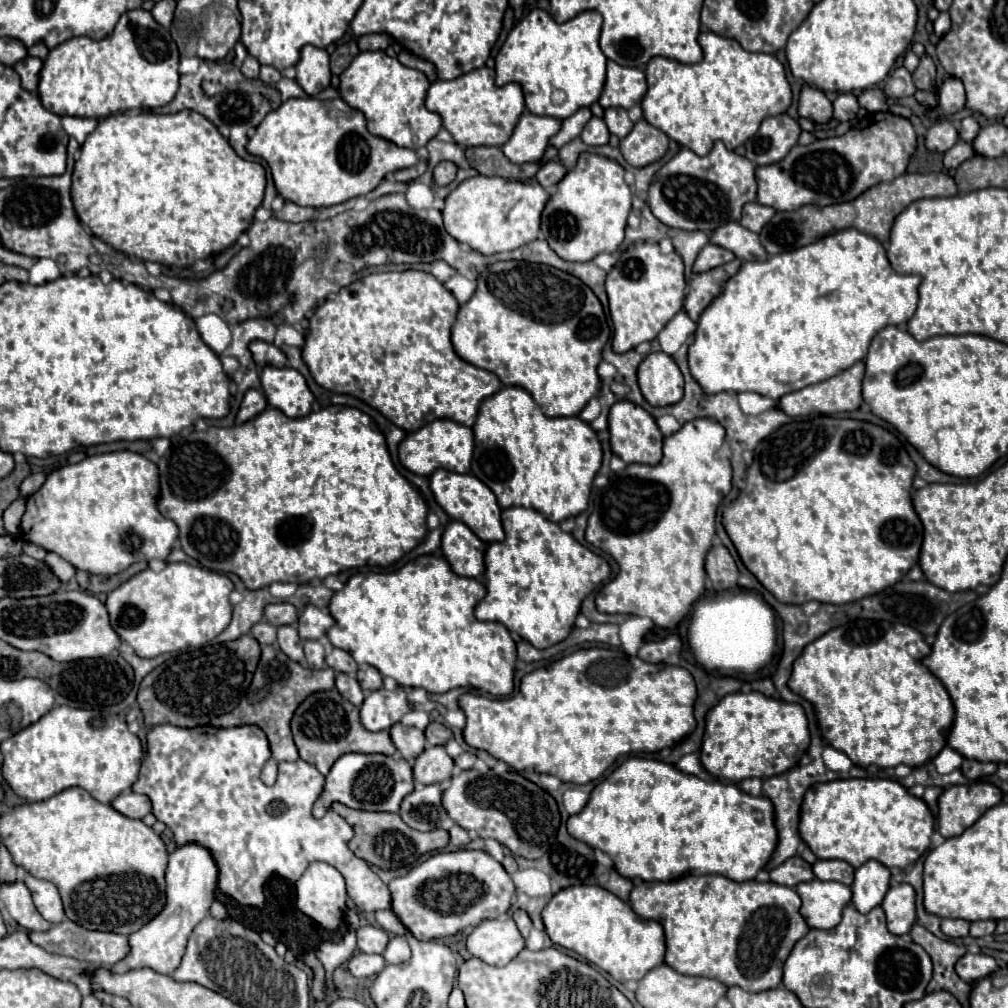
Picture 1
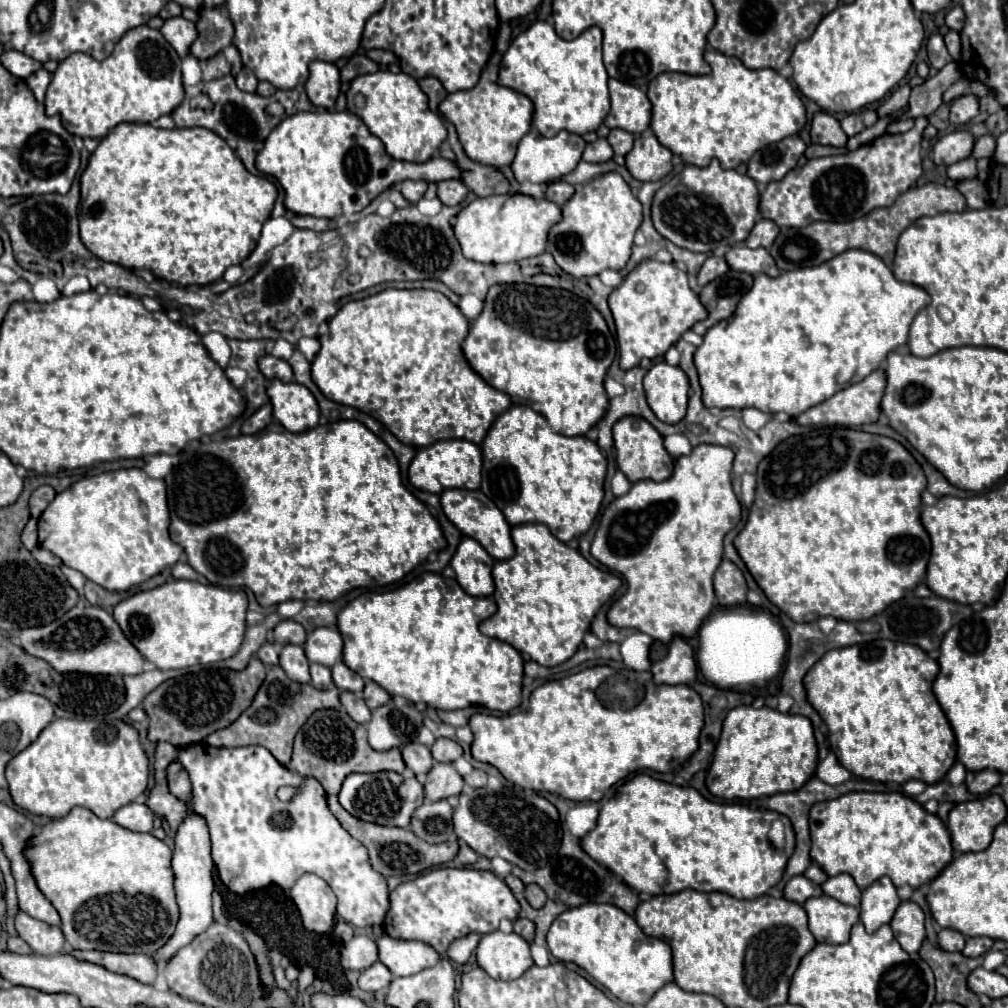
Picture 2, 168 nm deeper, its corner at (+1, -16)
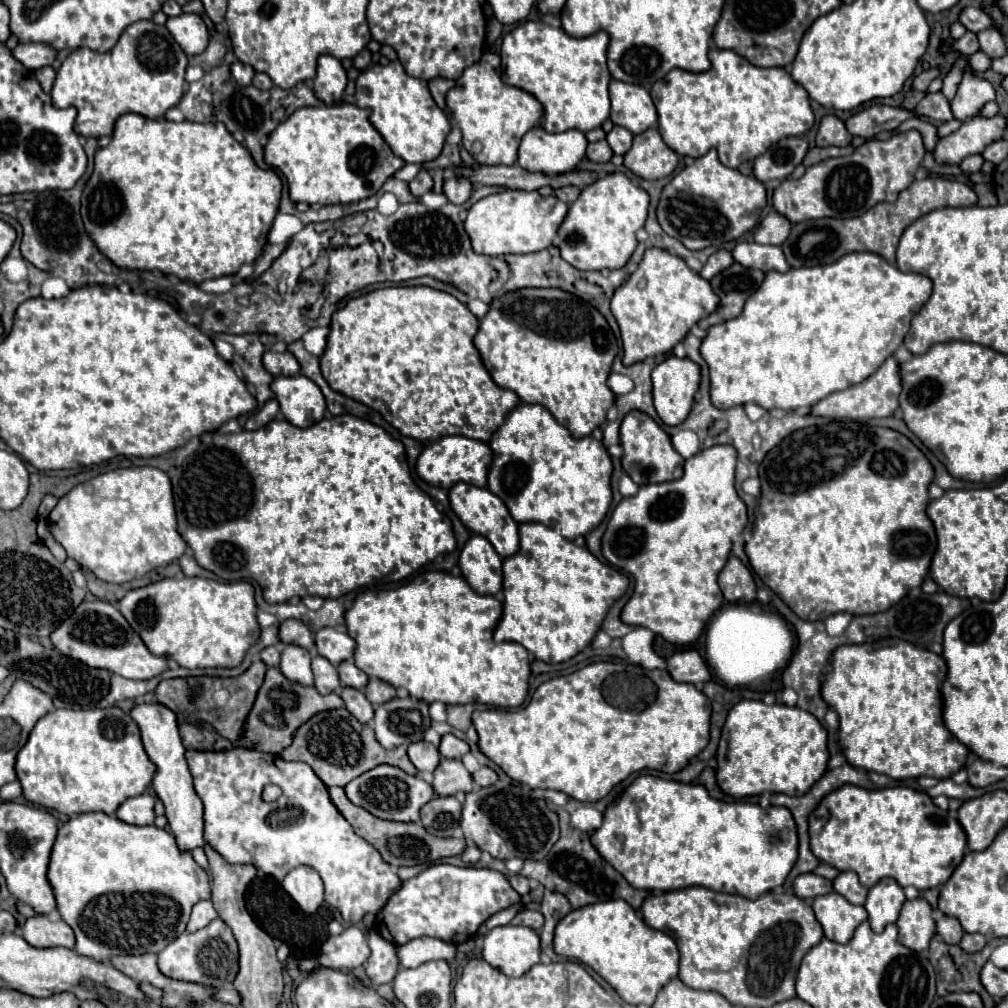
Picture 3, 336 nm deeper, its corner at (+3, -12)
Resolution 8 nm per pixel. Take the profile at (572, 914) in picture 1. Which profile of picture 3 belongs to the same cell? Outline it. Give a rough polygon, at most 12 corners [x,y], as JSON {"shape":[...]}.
{"shape":[[624,900],[572,910],[554,952],[652,1006],[678,976],[676,940]]}

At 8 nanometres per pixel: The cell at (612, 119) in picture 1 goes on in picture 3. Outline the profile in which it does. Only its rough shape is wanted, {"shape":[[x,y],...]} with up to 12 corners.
{"shape":[[622,126],[606,136],[614,154],[626,154],[634,136]]}

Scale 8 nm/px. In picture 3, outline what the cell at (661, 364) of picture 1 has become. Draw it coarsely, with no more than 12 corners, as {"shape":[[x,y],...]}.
{"shape":[[670,356],[652,372],[660,420],[686,420],[700,366]]}

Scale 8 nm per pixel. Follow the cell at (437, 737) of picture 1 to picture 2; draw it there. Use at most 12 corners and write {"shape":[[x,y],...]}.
{"shape":[[438,738],[430,752],[436,762],[462,756],[460,744]]}

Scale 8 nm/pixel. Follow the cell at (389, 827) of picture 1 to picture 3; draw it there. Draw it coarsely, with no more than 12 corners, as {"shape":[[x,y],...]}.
{"shape":[[344,788],[330,798],[354,832],[390,866],[458,856],[462,838],[438,838],[422,824],[380,820],[352,804]]}

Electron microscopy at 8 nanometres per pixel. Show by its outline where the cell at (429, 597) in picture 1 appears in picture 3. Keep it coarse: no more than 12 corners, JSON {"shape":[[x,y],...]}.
{"shape":[[424,572],[346,612],[354,662],[426,702],[516,708],[496,596]]}

